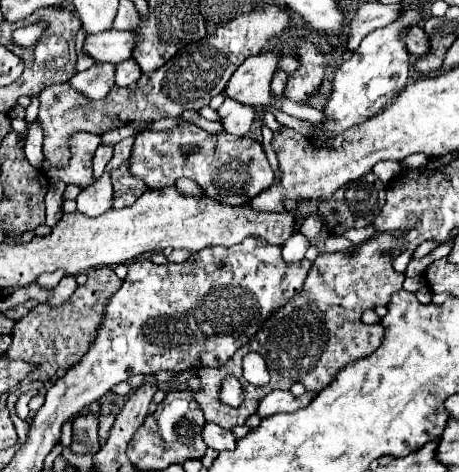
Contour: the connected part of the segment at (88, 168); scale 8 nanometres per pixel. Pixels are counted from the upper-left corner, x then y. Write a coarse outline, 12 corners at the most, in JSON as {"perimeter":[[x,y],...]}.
{"perimeter":[[75,132],[71,160],[59,172],[65,184],[87,188],[93,178],[93,152],[101,136]]}

